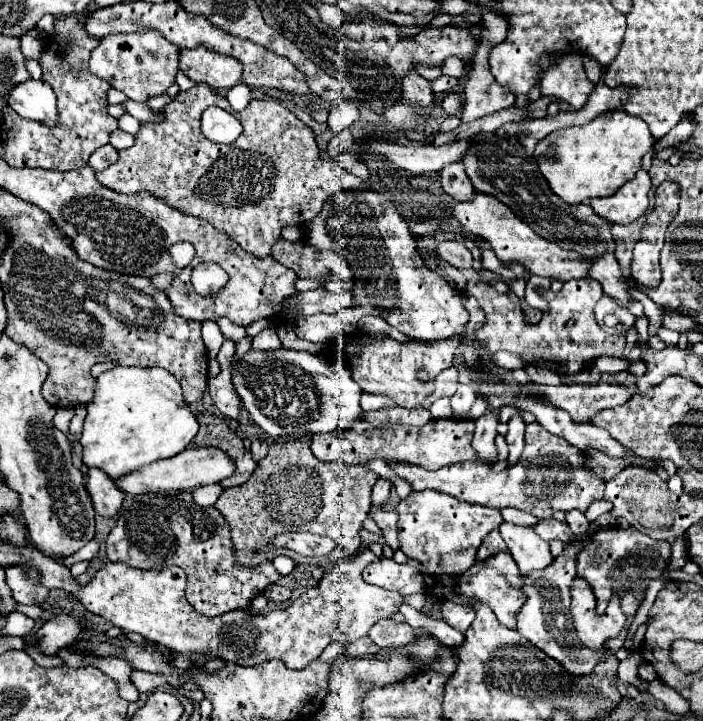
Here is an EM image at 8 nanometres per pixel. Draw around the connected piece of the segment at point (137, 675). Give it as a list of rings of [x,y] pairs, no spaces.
[[[135,670],[135,672],[132,672],[131,680],[139,692],[144,693],[153,691],[153,689],[166,684],[166,680],[163,675],[141,672],[141,670]]]

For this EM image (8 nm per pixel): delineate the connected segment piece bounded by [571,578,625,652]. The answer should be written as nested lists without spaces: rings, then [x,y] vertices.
[[[575,578],[571,584],[571,614],[581,644],[595,652],[601,652],[605,640],[616,637],[625,624],[625,614],[617,602],[611,602],[603,616],[595,614],[595,596],[581,578]]]

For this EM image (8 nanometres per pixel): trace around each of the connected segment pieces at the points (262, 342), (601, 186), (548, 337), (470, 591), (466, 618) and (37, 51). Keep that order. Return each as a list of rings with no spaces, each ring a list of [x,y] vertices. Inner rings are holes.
[[[267,328],[263,332],[259,332],[255,338],[253,338],[253,344],[251,344],[253,350],[277,350],[277,348],[283,348],[281,346],[281,340],[277,336],[275,330]]]
[[[613,110],[585,126],[561,128],[561,132],[545,136],[537,144],[535,160],[553,192],[569,204],[579,204],[597,196],[613,196],[641,170],[641,160],[647,152],[655,150],[655,142],[641,116]]]
[[[585,278],[585,280],[569,280],[563,282],[563,288],[559,292],[551,292],[547,288],[539,288],[537,292],[549,302],[549,310],[541,314],[541,320],[537,324],[529,324],[525,320],[525,312],[521,308],[521,298],[515,296],[515,292],[499,294],[489,282],[467,282],[465,294],[471,294],[477,298],[481,310],[485,312],[483,326],[475,332],[475,346],[483,356],[493,354],[497,350],[507,350],[513,354],[519,354],[525,364],[533,366],[547,366],[557,374],[573,376],[577,372],[583,372],[593,364],[599,356],[625,356],[625,334],[607,334],[599,328],[595,320],[595,304],[603,296],[601,284],[597,280]],[[573,318],[575,326],[571,330],[565,328],[565,322]]]
[[[501,552],[493,558],[487,558],[483,562],[475,562],[473,568],[469,568],[465,574],[461,574],[457,578],[457,586],[453,588],[457,594],[465,596],[471,602],[481,602],[487,604],[493,614],[499,618],[499,622],[507,628],[515,628],[515,614],[523,604],[523,596],[519,592],[523,584],[523,576],[517,568],[517,564],[513,562],[509,552]]]
[[[441,604],[443,618],[449,626],[465,632],[471,622],[475,620],[475,608],[473,606],[461,606],[461,604]]]
[[[34,28],[20,37],[21,52],[26,58],[38,60],[43,53],[44,39]]]

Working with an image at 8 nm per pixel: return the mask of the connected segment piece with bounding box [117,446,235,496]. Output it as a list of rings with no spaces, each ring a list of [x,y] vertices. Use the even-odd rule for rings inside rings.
[[[201,446],[201,448],[187,448],[185,452],[173,458],[159,460],[137,472],[131,472],[119,478],[117,486],[125,494],[133,494],[133,496],[145,494],[145,492],[165,492],[165,490],[195,490],[205,484],[217,484],[233,476],[233,472],[235,472],[235,464],[227,452],[221,452],[219,448],[213,448],[213,446]]]

